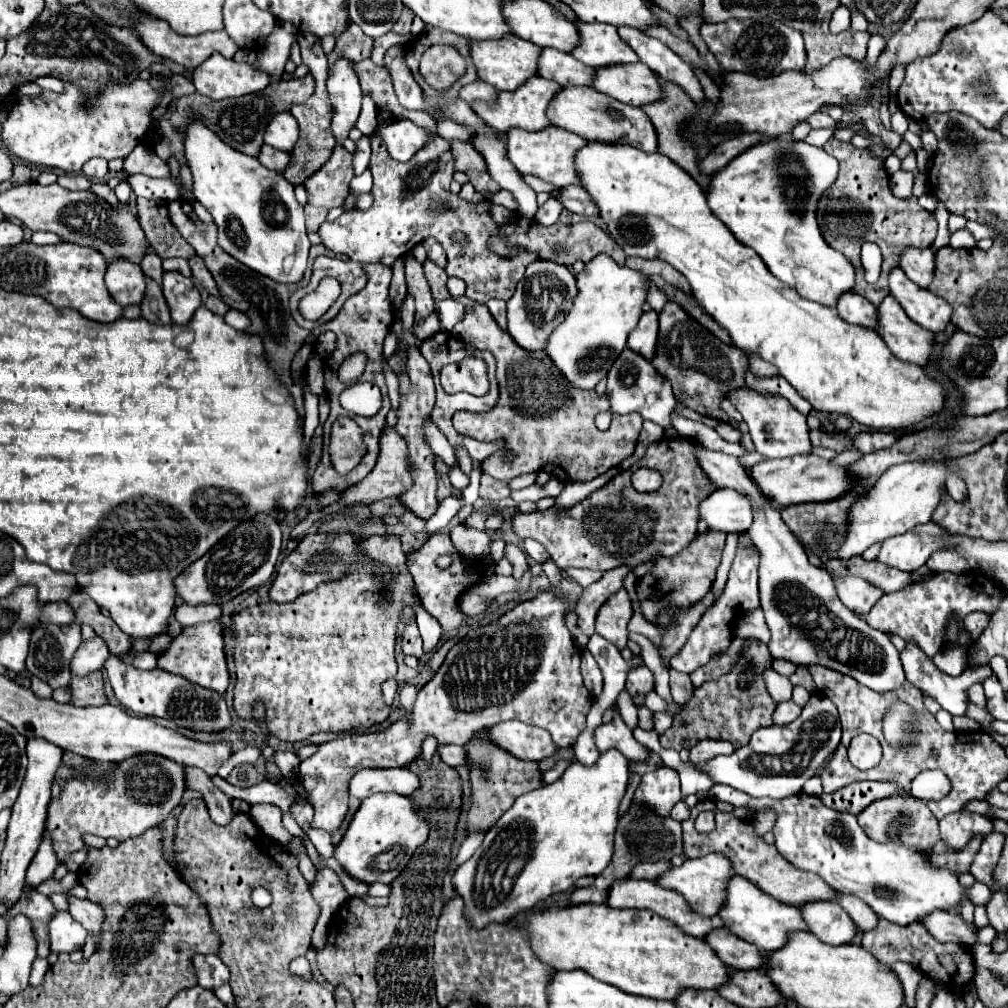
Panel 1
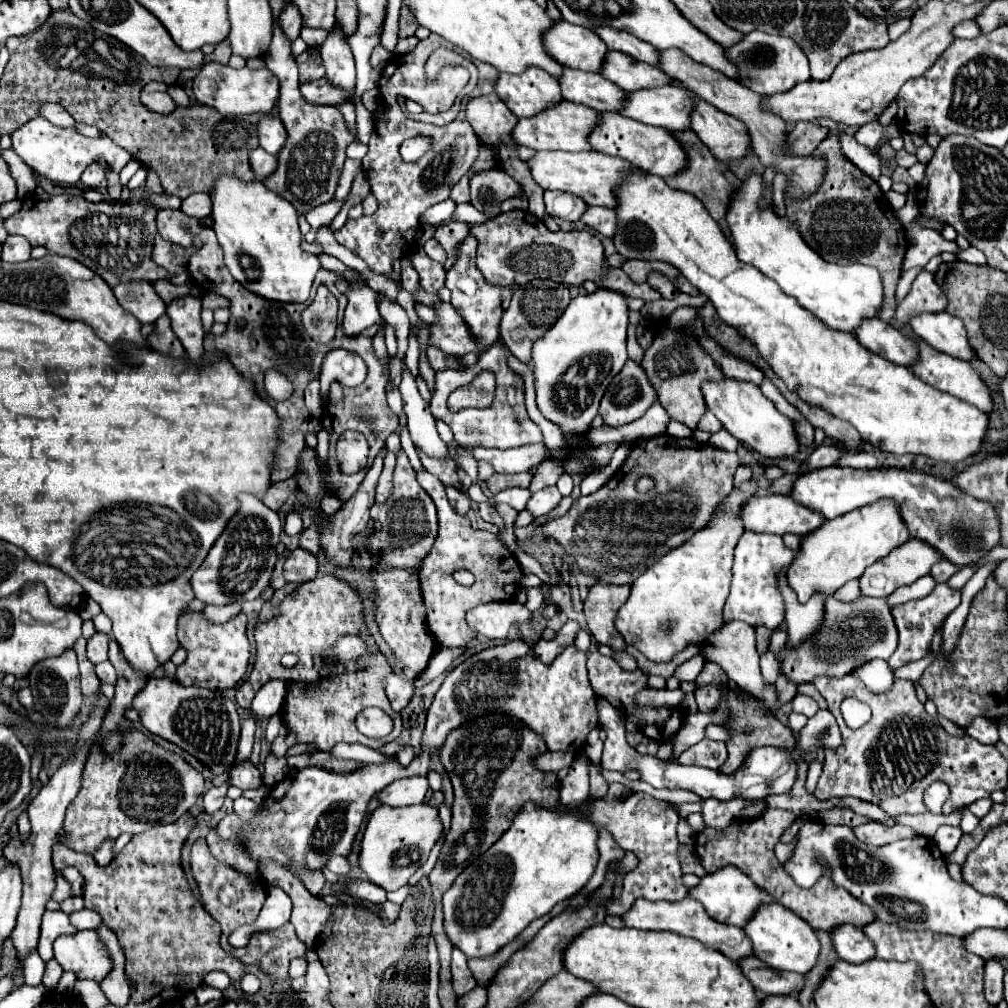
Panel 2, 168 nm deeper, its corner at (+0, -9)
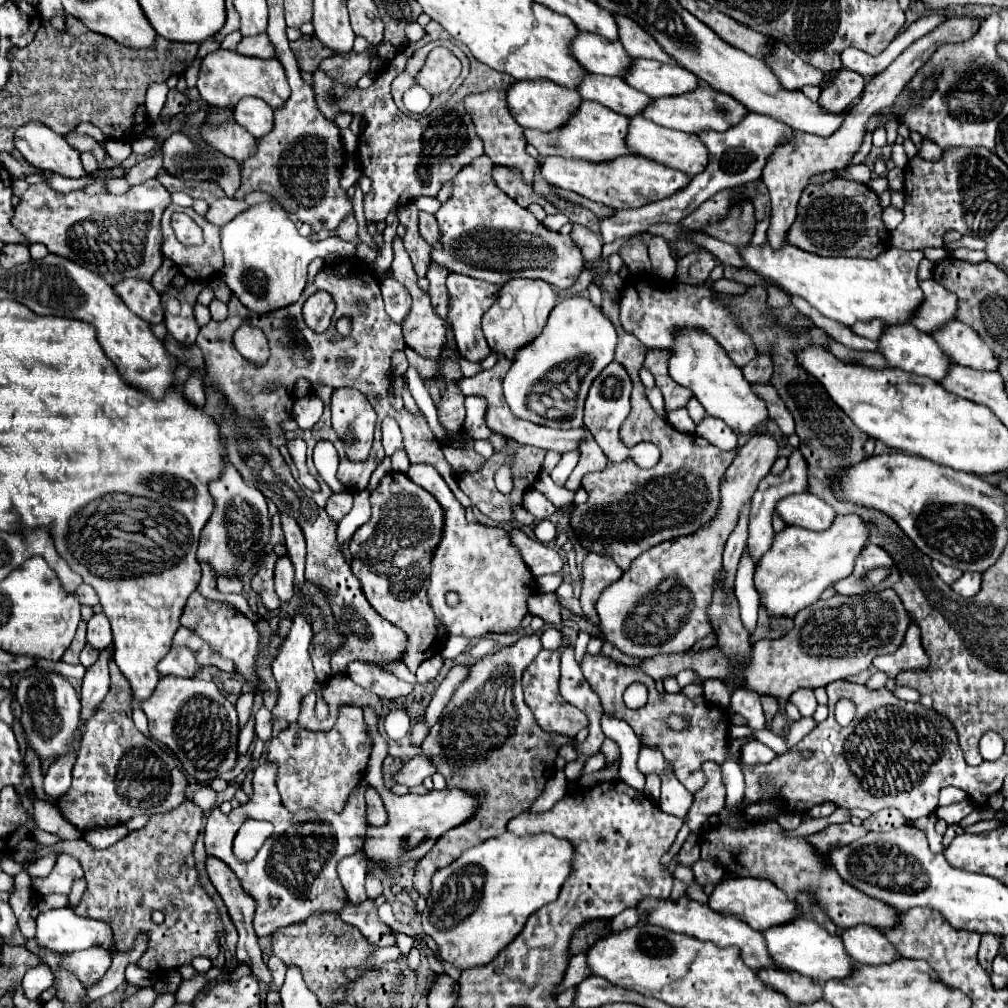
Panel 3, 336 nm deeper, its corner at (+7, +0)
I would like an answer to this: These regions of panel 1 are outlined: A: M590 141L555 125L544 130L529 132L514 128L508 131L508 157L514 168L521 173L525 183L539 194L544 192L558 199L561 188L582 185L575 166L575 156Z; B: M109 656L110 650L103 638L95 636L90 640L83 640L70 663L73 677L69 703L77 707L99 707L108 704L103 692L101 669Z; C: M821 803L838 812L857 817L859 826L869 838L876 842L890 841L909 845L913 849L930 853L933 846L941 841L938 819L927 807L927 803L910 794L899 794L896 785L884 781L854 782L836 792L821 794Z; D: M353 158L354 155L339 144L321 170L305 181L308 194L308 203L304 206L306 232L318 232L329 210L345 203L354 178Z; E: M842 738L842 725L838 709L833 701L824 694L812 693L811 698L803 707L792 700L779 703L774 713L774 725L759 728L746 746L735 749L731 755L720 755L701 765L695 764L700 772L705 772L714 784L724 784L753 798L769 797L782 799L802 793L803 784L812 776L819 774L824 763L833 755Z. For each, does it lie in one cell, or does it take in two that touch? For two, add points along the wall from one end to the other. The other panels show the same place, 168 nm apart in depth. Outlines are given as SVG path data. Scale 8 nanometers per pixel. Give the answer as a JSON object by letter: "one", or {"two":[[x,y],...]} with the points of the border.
{"A":{"two":[[522,175],[530,174],[539,177],[560,188]]},"B":{"two":[[100,669],[95,669],[84,676],[73,676]]},"C":{"two":[[898,793],[869,803],[857,816]]},"D":"one","E":{"two":[[802,707],[800,714],[789,723],[774,725]]}}

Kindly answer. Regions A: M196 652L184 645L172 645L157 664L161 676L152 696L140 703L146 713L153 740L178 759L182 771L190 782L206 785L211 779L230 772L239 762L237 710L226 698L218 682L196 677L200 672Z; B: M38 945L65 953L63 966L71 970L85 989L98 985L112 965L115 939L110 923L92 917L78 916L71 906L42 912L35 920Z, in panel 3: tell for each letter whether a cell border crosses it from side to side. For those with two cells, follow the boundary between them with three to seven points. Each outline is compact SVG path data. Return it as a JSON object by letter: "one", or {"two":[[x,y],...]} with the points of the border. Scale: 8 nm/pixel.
{"A":{"two":[[161,677],[170,674],[179,677],[195,677]]},"B":{"two":[[111,952],[103,948],[93,947],[65,954]]}}

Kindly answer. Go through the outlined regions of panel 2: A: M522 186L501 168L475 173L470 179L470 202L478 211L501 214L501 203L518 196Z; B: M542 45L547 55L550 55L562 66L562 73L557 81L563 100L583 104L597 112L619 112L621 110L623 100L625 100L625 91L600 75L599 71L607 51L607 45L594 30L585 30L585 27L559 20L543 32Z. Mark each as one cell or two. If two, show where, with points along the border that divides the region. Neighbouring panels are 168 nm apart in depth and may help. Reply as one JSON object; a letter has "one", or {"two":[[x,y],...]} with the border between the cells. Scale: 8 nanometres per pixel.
{"A":"one","B":{"two":[[562,66],[566,65],[581,70],[598,72]]}}

